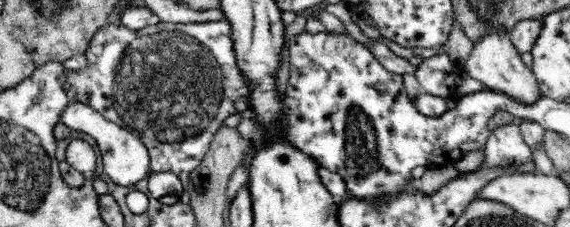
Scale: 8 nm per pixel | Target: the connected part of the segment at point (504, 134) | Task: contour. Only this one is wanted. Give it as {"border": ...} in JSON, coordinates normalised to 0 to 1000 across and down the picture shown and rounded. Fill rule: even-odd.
{"border":[[[907,533],[861,573],[847,643],[849,714],[844,727],[914,727],[935,705],[933,652],[921,626]]]}

